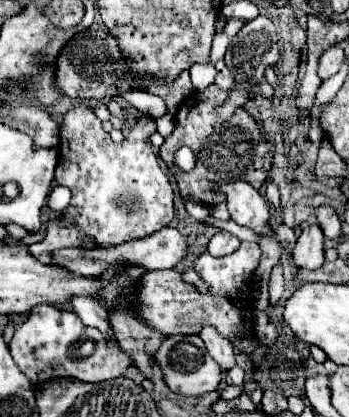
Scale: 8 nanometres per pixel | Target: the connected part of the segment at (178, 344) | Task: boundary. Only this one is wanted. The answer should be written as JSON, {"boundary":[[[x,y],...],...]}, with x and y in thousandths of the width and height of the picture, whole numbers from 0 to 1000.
{"boundary":[[[496,801],[496,806],[484,806],[461,825],[461,835],[450,839],[450,868],[467,887],[479,926],[496,940],[524,945],[524,950],[576,950],[587,940],[622,935],[622,926],[639,906],[639,887],[599,854],[587,820],[564,801]]]}

